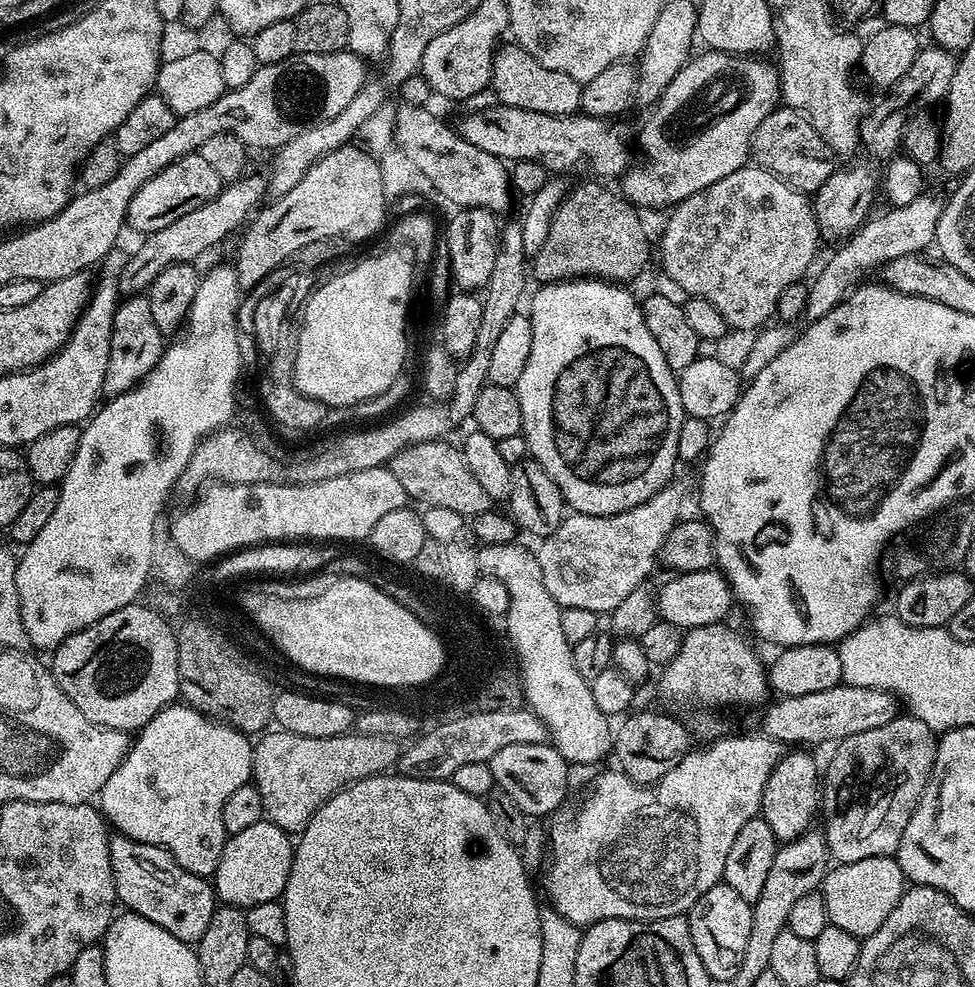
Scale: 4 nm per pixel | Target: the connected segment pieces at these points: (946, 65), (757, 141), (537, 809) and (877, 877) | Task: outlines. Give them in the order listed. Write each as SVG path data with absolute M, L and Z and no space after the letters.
M939 46L921 47L920 53L910 62L910 70L902 74L897 84L893 84L885 100L880 100L871 105L860 124L860 139L862 152L865 152L872 160L887 162L901 151L904 131L910 122L910 118L917 112L923 112L929 106L939 105L950 90L950 82L954 78L957 57L948 49Z
M777 106L754 130L752 135L751 159L755 167L764 168L794 190L814 194L830 178L838 167L837 157L830 146L814 130L814 126L793 108Z
M521 742L519 746L506 746L494 754L487 762L494 774L494 782L499 791L510 794L514 802L529 818L535 816L551 817L556 807L568 796L570 785L568 783L568 761L558 754L551 743L527 744Z
M895 855L862 858L862 862L829 867L824 873L822 891L828 923L846 930L846 934L863 938L874 934L874 930L878 930L878 926L890 918L890 910L898 906L906 891L906 881Z

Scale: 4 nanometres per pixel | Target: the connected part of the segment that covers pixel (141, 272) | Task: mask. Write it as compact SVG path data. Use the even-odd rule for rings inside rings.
M245 174L238 180L225 183L220 193L210 202L198 206L198 210L190 210L190 214L182 214L170 222L170 226L162 226L162 230L149 232L143 237L140 249L129 255L126 266L120 275L120 290L124 294L143 293L158 278L162 270L171 264L190 264L199 261L199 256L207 254L211 248L216 248L228 234L241 229L245 222L261 207L266 196L265 177Z

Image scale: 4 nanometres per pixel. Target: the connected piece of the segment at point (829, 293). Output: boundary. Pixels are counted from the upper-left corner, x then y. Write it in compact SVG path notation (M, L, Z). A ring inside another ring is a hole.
M925 194L901 208L889 207L889 212L885 216L873 215L865 220L864 225L851 233L841 243L845 244L825 262L824 269L816 277L811 277L805 317L809 321L814 321L830 314L832 307L842 303L849 296L850 290L855 289L867 277L864 276L867 272L872 272L875 268L877 271L886 262L902 254L914 254L931 249L936 238L938 218L943 209L944 204L941 201L936 201L931 194Z

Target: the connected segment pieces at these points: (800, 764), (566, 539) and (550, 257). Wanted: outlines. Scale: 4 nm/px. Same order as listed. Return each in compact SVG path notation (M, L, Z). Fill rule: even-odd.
M788 750L774 766L760 795L760 806L764 821L774 830L777 841L787 842L798 838L813 827L812 819L817 819L822 804L822 772L816 769L816 760L808 750Z
M676 482L669 483L667 488L658 490L658 494L654 494L654 498L650 498L646 502L642 502L638 506L634 506L628 512L622 514L610 514L609 516L591 516L590 514L568 514L565 515L564 521L558 526L558 530L554 530L554 534L543 537L539 541L540 548L535 549L538 558L538 566L542 566L542 582L546 582L546 590L550 590L550 594L556 599L556 603L561 608L573 608L579 606L582 610L590 610L597 614L611 614L614 606L618 606L618 602L622 602L630 593L645 583L644 580L652 572L652 567L657 567L658 557L660 555L660 547L666 538L666 534L670 534L670 530L674 530L674 526L679 524L682 519L682 511L684 508L684 496L680 493L680 488Z
M588 178L585 184L571 189L564 201L558 206L554 218L550 222L550 234L546 234L546 242L542 250L531 261L530 272L544 284L556 284L560 280L607 280L609 282L628 282L632 280L648 264L648 255L653 255L654 248L648 245L648 232L640 221L641 213L635 204L624 199L619 191L611 192L607 183Z

